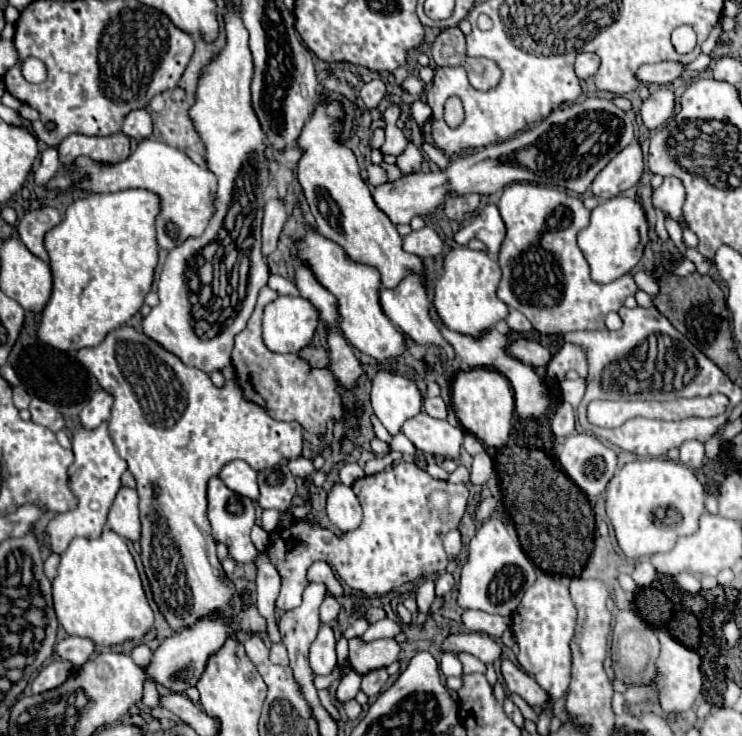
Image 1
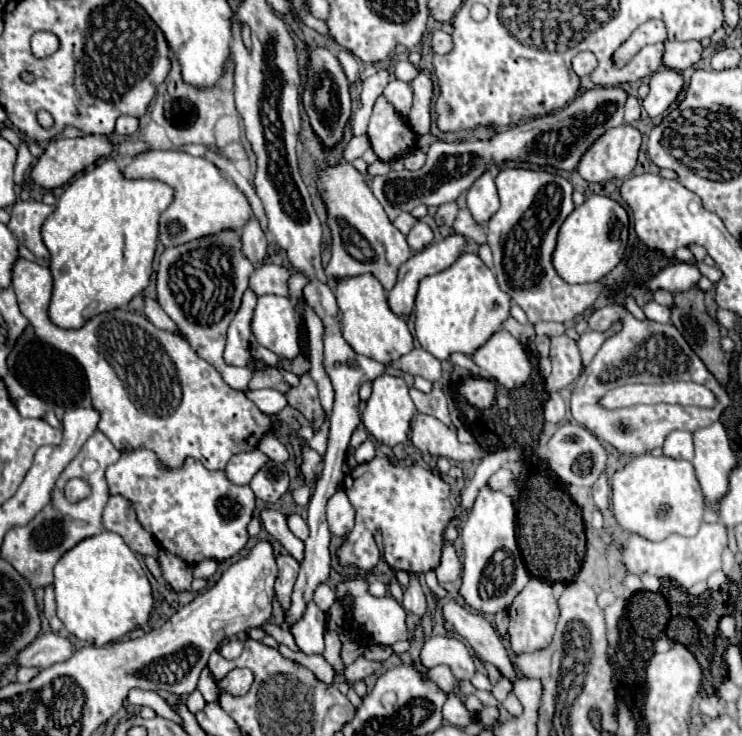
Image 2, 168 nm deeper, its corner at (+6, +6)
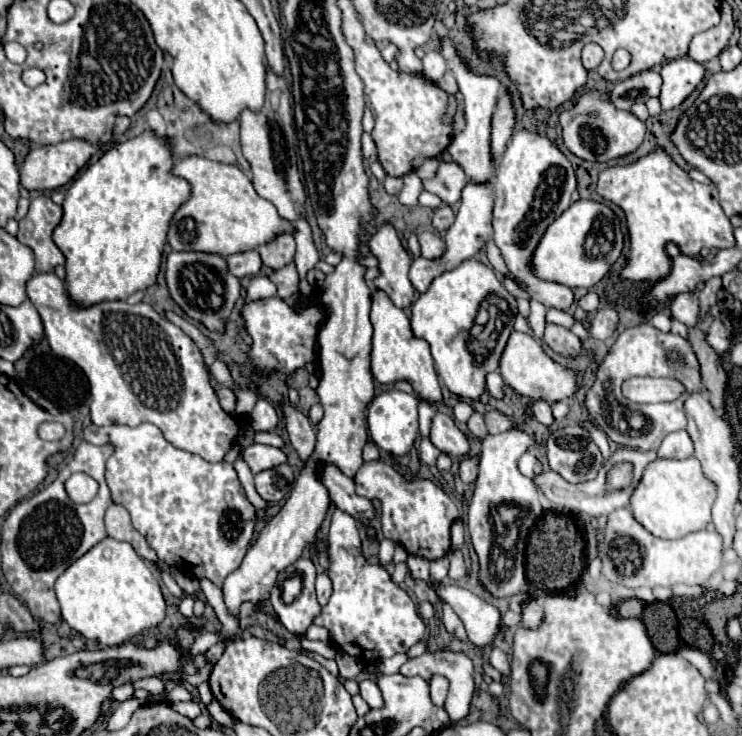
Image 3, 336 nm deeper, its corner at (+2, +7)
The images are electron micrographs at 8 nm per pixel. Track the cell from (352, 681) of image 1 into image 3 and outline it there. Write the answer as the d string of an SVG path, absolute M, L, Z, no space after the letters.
M394 654L392 658L384 658L380 662L374 662L376 668L382 672L382 674L396 674L398 668L408 660L406 654Z

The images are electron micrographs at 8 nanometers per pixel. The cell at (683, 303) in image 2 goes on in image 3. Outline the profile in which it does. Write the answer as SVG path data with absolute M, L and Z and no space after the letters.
M698 326L690 328L688 340L690 340L690 346L700 364L700 382L702 382L704 390L708 392L712 408L716 412L720 412L724 408L724 382L726 382L726 372L720 364L720 358L712 350L712 346L708 346L704 332Z

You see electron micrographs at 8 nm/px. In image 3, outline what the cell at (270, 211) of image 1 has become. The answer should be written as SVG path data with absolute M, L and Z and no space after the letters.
M250 250L248 254L232 254L226 258L230 274L236 278L246 278L246 276L256 276L262 270L262 260L256 250Z

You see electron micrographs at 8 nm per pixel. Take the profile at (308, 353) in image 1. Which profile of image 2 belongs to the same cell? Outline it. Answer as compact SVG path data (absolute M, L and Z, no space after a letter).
M298 355L298 357L294 357L292 361L290 361L290 367L288 367L292 373L296 373L296 375L304 375L304 373L308 373L308 369L310 369L310 361L308 361L308 357L306 355Z

